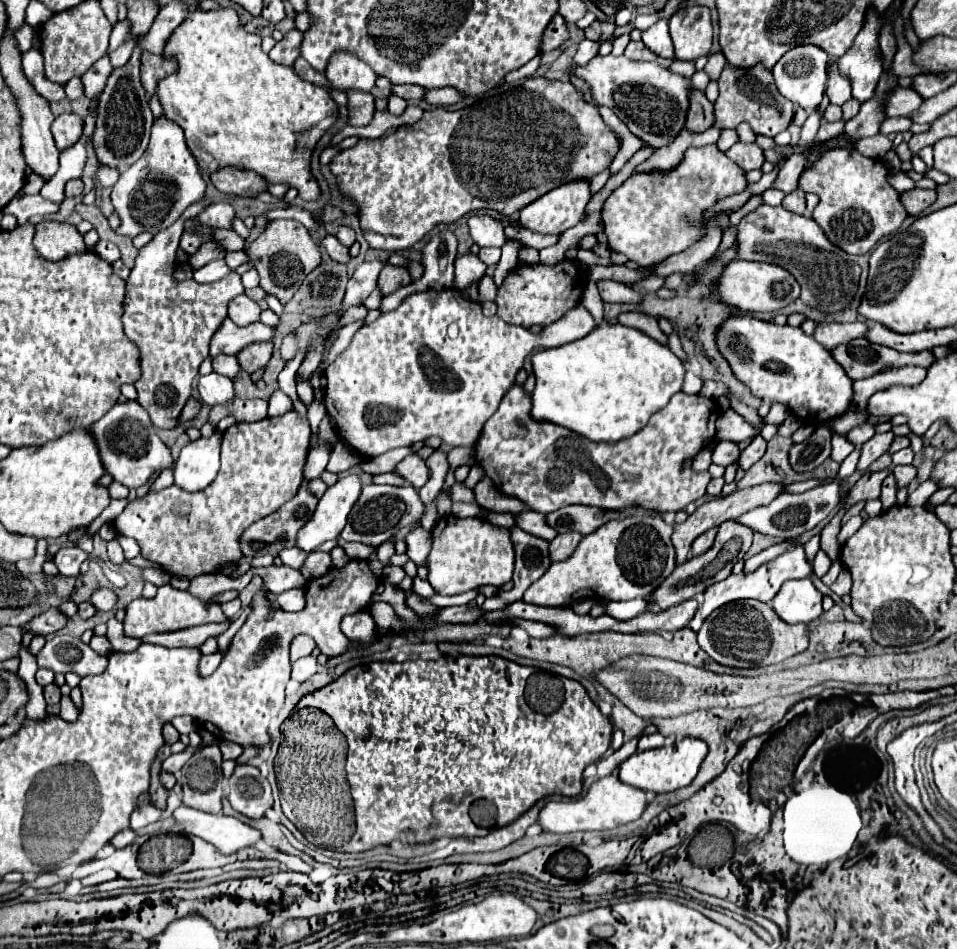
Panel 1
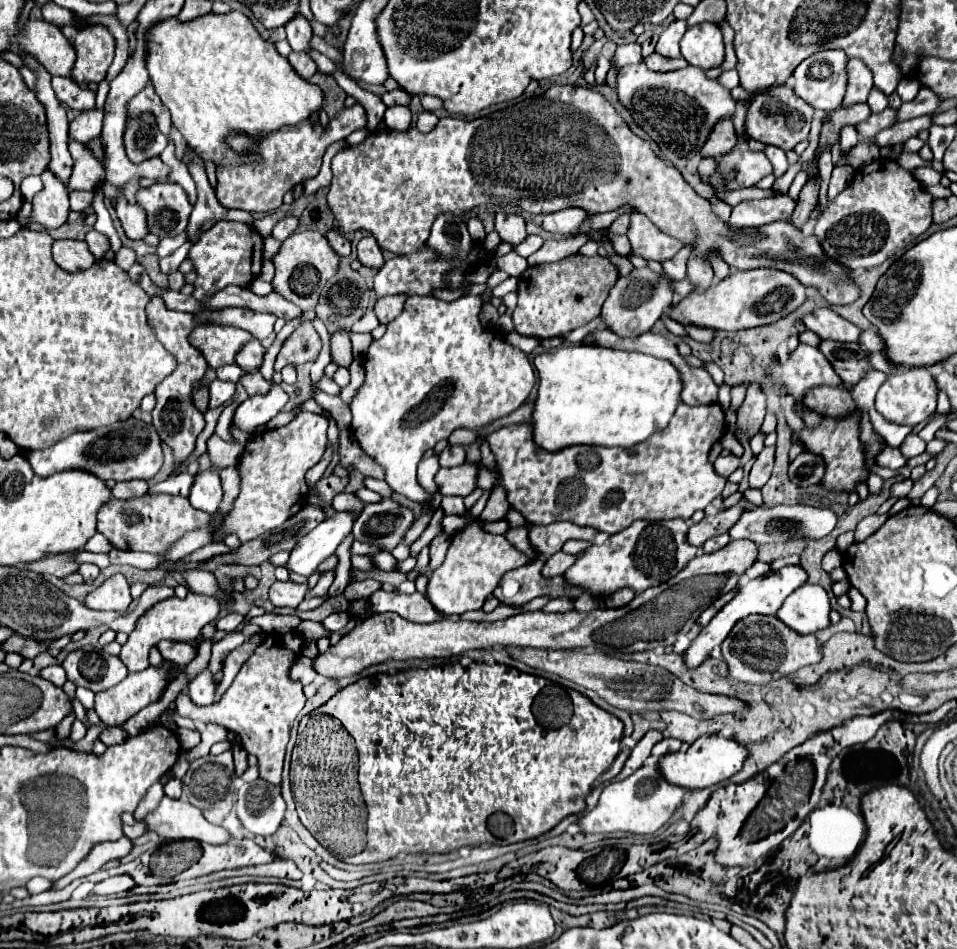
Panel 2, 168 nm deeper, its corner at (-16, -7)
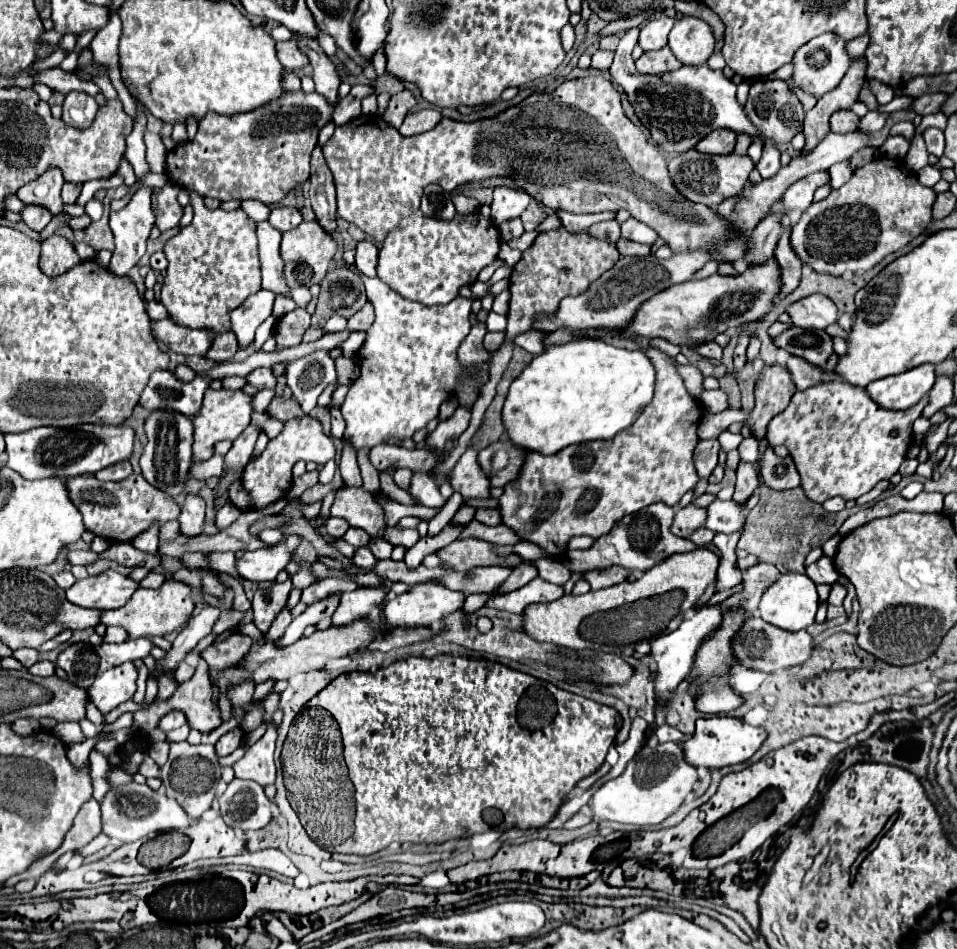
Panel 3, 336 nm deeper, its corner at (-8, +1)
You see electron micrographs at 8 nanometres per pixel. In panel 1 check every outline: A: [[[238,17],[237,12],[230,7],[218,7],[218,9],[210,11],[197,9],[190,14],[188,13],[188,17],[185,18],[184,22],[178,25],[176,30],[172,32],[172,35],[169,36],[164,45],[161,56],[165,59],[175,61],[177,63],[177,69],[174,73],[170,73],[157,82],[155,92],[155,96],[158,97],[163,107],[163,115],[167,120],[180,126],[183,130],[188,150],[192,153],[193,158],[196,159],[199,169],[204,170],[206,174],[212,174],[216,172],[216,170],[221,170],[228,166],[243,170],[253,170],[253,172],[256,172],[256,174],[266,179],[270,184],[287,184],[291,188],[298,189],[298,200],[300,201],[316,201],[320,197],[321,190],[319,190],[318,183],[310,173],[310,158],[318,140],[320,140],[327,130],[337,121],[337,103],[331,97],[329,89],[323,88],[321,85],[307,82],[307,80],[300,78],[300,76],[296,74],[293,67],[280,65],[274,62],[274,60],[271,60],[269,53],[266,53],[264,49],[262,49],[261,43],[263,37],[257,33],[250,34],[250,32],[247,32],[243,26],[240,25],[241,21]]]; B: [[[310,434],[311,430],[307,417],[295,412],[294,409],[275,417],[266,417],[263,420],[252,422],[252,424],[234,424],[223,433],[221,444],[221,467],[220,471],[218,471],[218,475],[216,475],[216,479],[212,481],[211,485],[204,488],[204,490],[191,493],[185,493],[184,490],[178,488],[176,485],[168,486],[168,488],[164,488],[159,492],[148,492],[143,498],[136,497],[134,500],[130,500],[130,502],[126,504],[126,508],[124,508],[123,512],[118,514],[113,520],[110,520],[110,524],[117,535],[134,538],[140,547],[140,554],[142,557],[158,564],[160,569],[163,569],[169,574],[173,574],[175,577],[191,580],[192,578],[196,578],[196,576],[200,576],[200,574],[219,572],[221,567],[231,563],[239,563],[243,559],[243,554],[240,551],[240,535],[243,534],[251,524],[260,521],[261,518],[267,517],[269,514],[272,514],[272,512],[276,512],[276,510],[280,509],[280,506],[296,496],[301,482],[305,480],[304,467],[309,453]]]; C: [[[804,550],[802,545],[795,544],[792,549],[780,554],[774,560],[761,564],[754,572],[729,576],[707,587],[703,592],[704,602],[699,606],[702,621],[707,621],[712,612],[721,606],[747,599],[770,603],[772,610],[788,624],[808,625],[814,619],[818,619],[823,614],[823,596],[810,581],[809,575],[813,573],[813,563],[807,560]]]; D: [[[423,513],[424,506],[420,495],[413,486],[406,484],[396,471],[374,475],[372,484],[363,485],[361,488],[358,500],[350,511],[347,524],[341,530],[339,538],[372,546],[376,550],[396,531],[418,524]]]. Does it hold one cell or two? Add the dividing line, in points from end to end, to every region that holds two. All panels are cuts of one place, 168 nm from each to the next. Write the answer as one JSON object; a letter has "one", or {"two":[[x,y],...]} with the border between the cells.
{"A":"one","B":"one","C":{"two":[[808,577],[788,579],[777,590],[770,602]]},"D":{"two":[[372,483],[397,486],[405,484]]}}

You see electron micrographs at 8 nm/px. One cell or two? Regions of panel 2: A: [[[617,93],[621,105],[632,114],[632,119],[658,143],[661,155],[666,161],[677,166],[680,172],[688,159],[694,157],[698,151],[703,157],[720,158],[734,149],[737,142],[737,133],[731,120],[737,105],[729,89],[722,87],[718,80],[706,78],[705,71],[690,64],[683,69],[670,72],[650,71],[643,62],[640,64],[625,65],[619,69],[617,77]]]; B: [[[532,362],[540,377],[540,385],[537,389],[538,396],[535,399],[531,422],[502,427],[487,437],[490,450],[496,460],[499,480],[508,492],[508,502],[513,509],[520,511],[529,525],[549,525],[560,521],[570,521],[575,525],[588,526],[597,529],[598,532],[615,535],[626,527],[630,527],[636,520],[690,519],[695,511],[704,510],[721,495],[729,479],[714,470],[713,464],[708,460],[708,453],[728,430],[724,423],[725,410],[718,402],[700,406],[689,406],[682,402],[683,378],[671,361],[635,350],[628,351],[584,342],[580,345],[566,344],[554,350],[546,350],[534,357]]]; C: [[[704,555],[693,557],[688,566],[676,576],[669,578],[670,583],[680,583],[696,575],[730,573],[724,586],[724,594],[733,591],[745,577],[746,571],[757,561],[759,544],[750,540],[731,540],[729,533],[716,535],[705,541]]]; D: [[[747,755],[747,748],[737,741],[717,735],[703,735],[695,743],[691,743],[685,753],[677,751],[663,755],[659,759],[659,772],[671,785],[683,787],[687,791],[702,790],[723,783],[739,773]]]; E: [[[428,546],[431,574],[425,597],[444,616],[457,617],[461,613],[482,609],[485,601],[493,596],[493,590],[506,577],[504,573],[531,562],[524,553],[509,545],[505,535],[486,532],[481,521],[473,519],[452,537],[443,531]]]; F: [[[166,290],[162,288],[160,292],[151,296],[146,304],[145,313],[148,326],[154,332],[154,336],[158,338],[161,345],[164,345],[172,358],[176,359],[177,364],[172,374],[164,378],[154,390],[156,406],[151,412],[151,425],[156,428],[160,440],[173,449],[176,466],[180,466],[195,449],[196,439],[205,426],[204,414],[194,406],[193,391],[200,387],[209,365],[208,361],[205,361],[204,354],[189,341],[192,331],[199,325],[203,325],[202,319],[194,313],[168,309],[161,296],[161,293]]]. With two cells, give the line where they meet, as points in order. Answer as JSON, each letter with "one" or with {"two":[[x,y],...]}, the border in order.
{"A":{"two":[[730,118],[723,117],[713,125],[699,152]]},"B":{"two":[[681,401],[664,428],[629,447],[580,443],[547,450],[533,439],[531,422]]},"C":{"two":[[731,540],[722,548],[704,554]]},"D":"one","E":{"two":[[451,537],[443,561],[431,573]]},"F":"one"}

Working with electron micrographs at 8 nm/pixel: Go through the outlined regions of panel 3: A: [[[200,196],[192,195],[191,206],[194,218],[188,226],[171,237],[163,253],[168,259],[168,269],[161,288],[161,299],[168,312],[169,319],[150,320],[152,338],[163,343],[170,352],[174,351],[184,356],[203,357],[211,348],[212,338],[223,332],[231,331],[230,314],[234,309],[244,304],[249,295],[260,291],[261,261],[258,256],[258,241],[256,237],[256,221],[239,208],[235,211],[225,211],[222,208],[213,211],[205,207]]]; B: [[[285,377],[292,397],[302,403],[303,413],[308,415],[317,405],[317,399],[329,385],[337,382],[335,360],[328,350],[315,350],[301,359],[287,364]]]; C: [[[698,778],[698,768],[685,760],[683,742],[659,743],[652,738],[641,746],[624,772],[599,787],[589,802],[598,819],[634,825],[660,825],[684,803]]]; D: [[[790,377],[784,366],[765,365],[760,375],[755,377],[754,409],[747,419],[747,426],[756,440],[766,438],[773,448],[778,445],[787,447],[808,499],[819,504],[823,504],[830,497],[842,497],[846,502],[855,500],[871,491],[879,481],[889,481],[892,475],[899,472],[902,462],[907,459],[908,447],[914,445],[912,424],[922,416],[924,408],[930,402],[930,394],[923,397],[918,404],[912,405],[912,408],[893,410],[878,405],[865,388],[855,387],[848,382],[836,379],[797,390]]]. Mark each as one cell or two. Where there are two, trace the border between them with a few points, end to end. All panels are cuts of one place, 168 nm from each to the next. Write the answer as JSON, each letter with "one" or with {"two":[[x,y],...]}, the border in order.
{"A":{"two":[[168,319],[180,325],[185,325],[188,328],[207,328],[215,334]]},"B":"one","C":"one","D":{"two":[[797,390],[787,405],[767,424],[765,437]]}}

